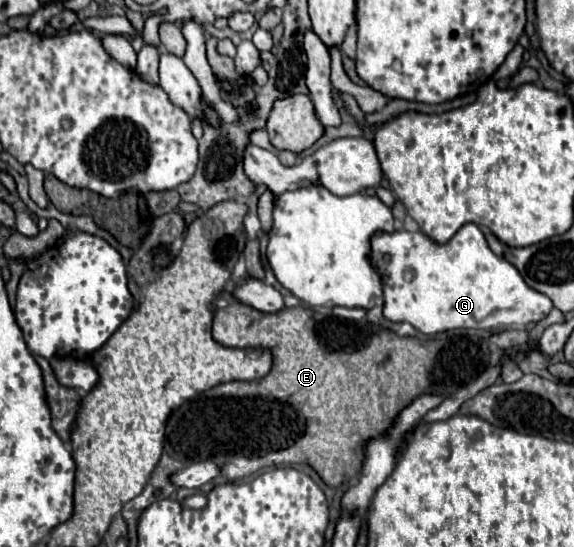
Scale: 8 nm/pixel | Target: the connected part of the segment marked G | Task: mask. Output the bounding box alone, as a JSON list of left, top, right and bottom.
[371,224,553,336]

